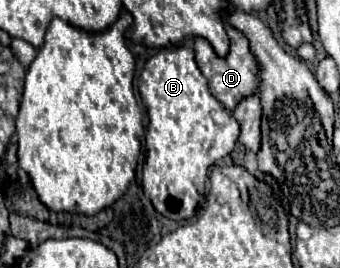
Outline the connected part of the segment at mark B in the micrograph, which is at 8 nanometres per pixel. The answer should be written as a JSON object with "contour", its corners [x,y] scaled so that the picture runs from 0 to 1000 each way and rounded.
{"contour":[[[559,172],[476,179],[447,209],[412,276],[406,336],[441,448],[418,709],[476,806],[500,821],[565,813],[600,731],[612,627],[688,560],[706,470],[682,418],[618,351]]]}

